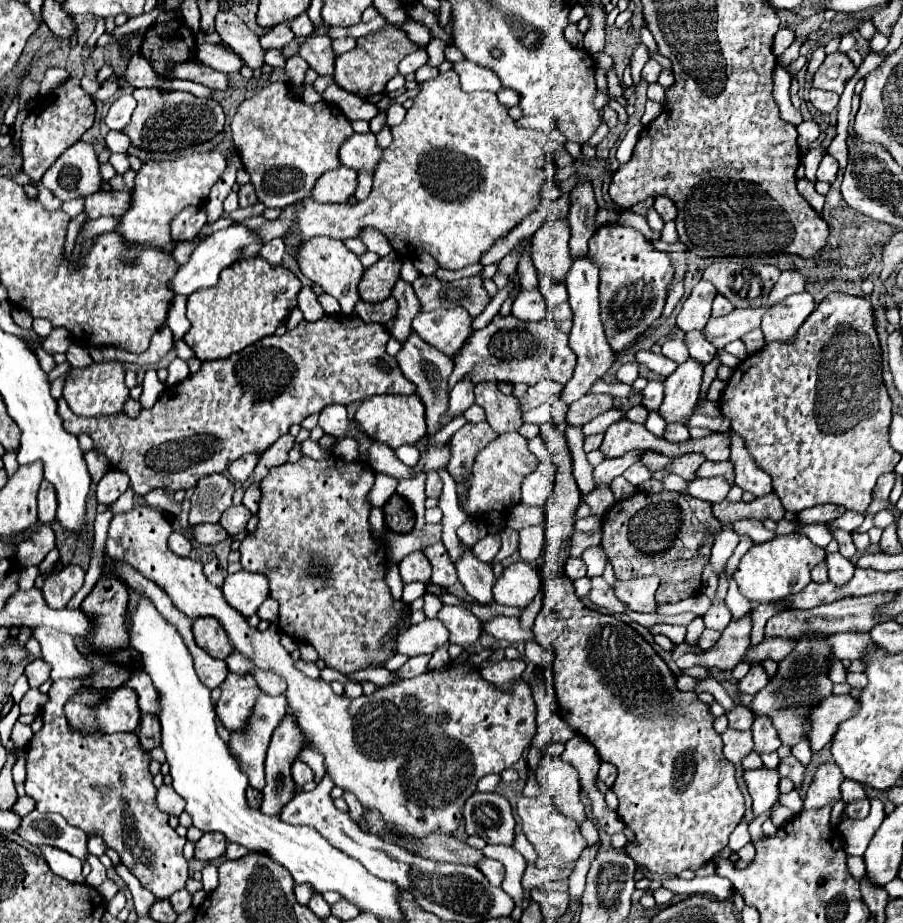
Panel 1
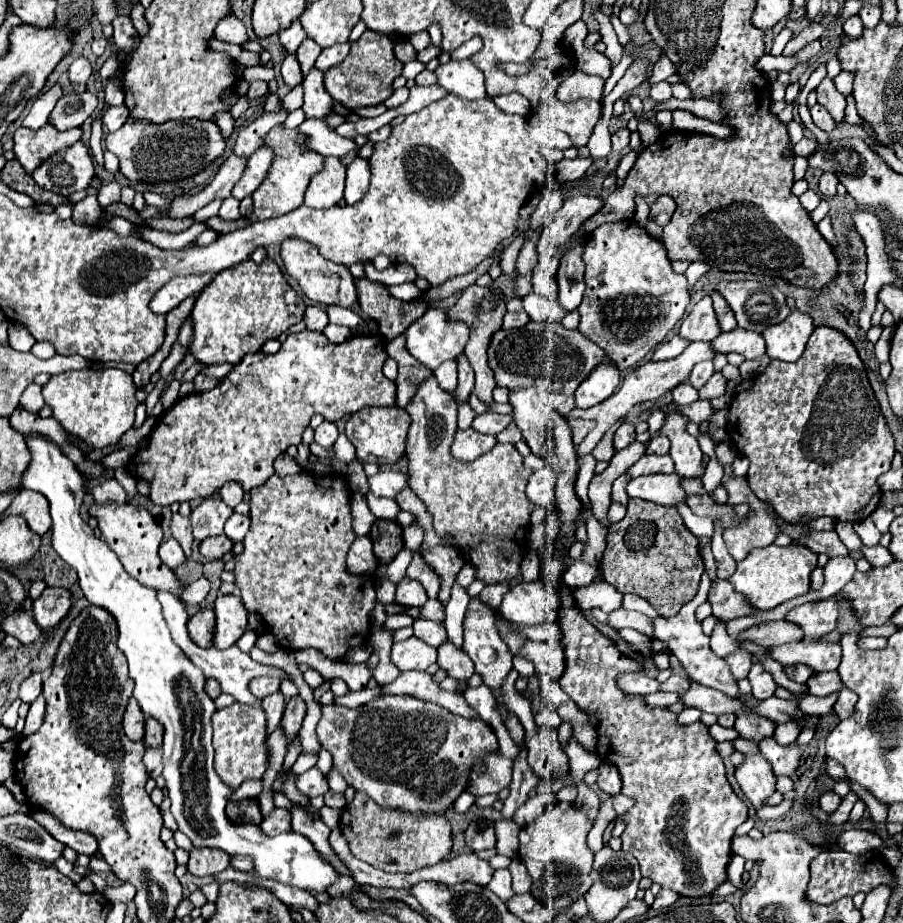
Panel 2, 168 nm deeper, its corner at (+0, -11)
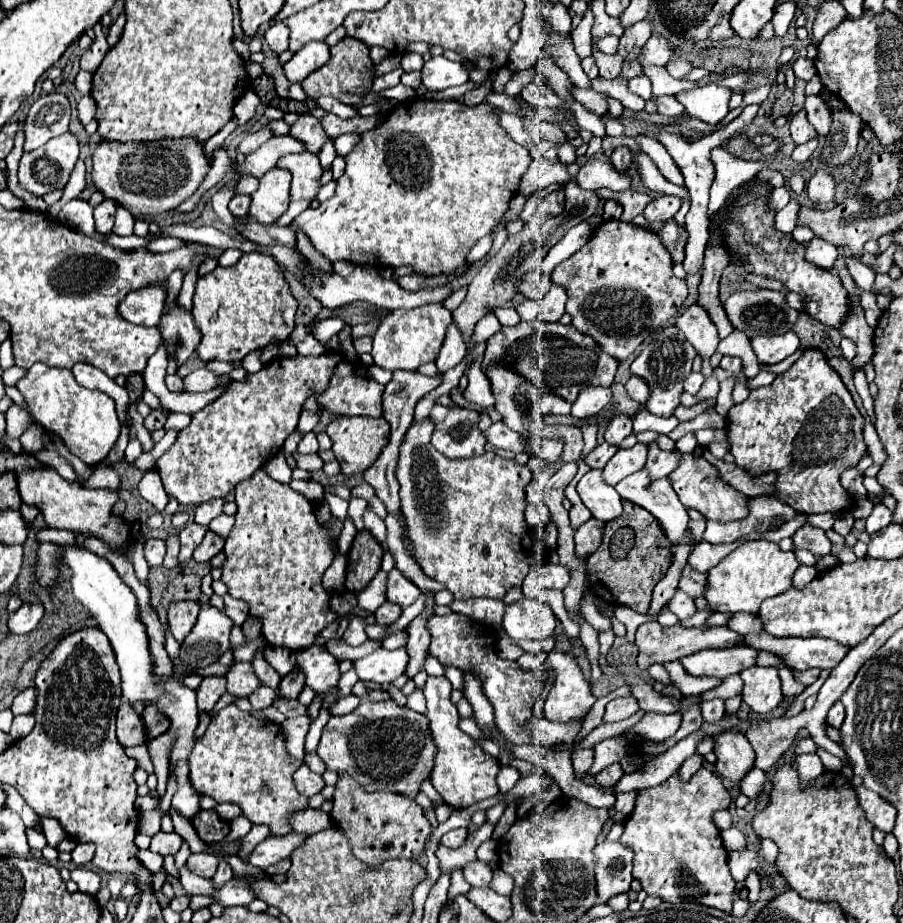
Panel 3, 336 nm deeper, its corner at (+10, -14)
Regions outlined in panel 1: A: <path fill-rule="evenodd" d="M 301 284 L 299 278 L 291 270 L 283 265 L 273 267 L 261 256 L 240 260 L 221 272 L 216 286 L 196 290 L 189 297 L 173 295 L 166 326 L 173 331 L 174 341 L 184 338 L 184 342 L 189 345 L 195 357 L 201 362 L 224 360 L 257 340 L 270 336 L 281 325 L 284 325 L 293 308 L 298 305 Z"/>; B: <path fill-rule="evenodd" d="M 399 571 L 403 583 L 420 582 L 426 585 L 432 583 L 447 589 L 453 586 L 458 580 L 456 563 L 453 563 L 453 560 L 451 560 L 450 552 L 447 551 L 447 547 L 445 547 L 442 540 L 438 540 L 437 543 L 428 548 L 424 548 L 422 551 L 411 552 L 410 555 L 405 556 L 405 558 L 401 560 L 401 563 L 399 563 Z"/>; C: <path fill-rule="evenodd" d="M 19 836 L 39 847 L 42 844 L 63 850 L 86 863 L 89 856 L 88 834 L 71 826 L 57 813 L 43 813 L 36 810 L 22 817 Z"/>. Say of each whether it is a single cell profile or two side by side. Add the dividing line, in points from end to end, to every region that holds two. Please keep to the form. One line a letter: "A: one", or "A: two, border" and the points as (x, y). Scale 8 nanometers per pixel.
A: two, border (188, 297), (186, 299), (185, 315), (189, 321), (189, 327), (184, 337)
B: two, border (422, 550), (430, 563), (430, 582)
C: one

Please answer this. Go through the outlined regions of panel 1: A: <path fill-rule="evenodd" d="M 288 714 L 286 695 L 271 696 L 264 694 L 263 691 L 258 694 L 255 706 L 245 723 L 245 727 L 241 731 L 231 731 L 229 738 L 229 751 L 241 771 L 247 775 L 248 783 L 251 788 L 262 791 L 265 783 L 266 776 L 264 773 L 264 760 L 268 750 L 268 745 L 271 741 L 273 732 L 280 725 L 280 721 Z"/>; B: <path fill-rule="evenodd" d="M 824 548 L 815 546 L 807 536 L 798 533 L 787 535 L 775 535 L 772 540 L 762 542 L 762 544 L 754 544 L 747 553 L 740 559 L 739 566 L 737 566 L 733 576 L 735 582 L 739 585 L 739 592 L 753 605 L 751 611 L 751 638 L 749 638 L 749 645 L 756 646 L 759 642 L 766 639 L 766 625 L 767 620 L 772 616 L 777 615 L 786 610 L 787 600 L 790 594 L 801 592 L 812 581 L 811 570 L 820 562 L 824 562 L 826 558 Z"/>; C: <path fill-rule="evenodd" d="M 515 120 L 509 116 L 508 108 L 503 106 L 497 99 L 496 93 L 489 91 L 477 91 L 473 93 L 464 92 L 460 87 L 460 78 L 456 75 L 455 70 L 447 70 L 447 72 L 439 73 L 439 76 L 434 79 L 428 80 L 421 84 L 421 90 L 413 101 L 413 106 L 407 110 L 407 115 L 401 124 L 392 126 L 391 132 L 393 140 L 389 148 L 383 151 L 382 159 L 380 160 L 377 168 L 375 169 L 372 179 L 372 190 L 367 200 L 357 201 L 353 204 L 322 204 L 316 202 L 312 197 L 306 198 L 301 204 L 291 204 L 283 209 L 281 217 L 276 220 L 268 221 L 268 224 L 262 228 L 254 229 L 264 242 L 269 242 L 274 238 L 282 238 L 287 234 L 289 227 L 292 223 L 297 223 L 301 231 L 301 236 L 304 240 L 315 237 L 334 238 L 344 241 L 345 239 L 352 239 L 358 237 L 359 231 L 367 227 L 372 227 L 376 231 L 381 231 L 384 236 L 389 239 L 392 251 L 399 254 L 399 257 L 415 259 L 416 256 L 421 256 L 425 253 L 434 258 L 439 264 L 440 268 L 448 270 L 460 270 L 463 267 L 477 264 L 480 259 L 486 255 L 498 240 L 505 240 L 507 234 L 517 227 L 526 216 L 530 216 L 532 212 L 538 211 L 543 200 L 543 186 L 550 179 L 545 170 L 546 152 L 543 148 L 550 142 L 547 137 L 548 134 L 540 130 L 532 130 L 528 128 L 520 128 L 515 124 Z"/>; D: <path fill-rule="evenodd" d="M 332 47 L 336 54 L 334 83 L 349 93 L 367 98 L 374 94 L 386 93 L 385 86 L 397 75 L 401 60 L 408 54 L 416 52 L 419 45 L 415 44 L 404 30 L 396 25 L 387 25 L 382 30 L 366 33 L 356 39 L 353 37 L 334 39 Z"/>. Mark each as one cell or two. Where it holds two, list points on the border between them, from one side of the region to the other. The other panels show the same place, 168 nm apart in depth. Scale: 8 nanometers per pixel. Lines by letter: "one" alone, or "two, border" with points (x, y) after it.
A: one
B: two, border (783, 601), (760, 601), (753, 606)
C: one
D: two, border (356, 39), (353, 47), (346, 52), (336, 55)

